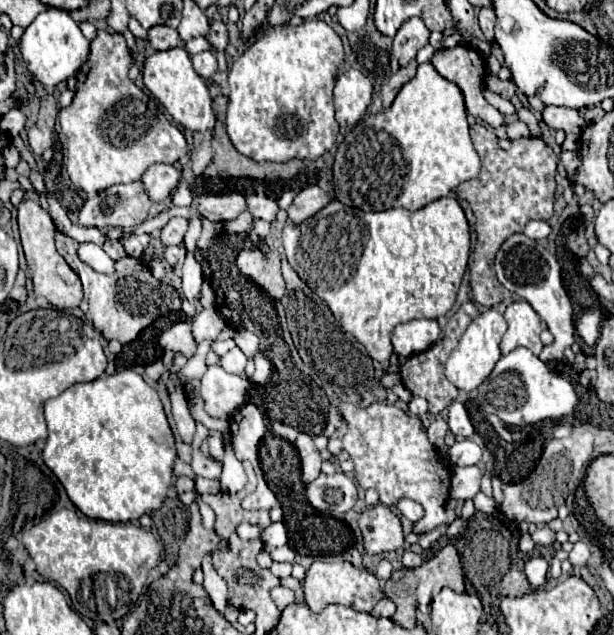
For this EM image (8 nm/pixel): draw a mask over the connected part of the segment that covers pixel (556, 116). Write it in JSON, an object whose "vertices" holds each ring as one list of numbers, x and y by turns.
{"vertices":[[548,106,542,112,544,122,548,122,550,128,554,130,564,130,564,132,572,132,572,134,580,134,586,128,586,120,580,116,580,112,576,110,564,110,564,108,554,108]]}

